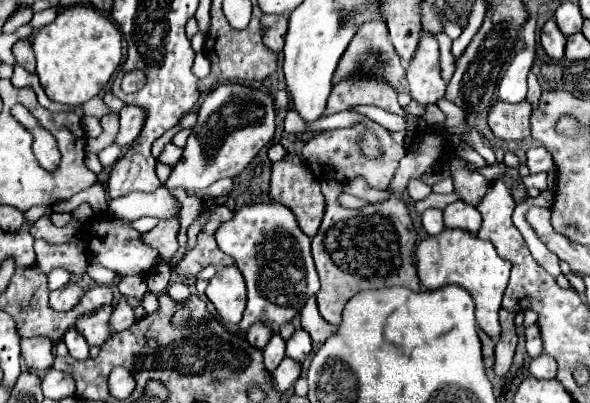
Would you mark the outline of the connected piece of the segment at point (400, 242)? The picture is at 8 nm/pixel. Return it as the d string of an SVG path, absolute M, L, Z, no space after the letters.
M428 125L422 133L418 133L410 153L406 153L400 161L400 167L390 183L390 199L372 203L364 209L346 209L338 203L338 195L342 193L342 183L338 181L322 181L322 191L326 197L326 215L322 219L320 231L312 239L312 257L316 261L316 269L320 275L320 291L316 293L320 315L332 323L342 323L344 305L360 291L366 289L384 289L402 285L412 291L420 291L420 281L414 265L414 247L416 247L416 231L408 209L402 201L402 191L406 189L404 179L422 177L424 169L430 169L442 157L442 145L446 141L446 133L440 133L438 125Z

